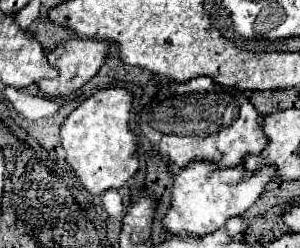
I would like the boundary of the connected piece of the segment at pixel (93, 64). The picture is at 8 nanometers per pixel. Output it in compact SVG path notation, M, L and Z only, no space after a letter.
M69 39L58 46L67 48L67 53L54 49L47 58L60 71L59 77L43 79L38 83L40 91L47 93L49 97L63 97L77 91L93 75L97 75L97 71L109 57L109 41L103 39Z

